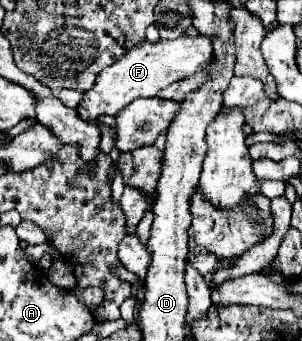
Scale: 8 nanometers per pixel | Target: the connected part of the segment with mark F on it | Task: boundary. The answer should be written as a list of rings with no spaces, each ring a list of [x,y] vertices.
[[[183,35],[173,41],[159,39],[157,43],[145,39],[141,45],[131,47],[119,61],[115,61],[111,67],[103,69],[97,75],[95,85],[89,91],[85,91],[83,101],[77,107],[77,115],[83,121],[91,121],[101,115],[115,115],[135,99],[153,97],[167,85],[185,79],[197,71],[203,71],[211,61],[213,61],[213,49],[209,37]]]

